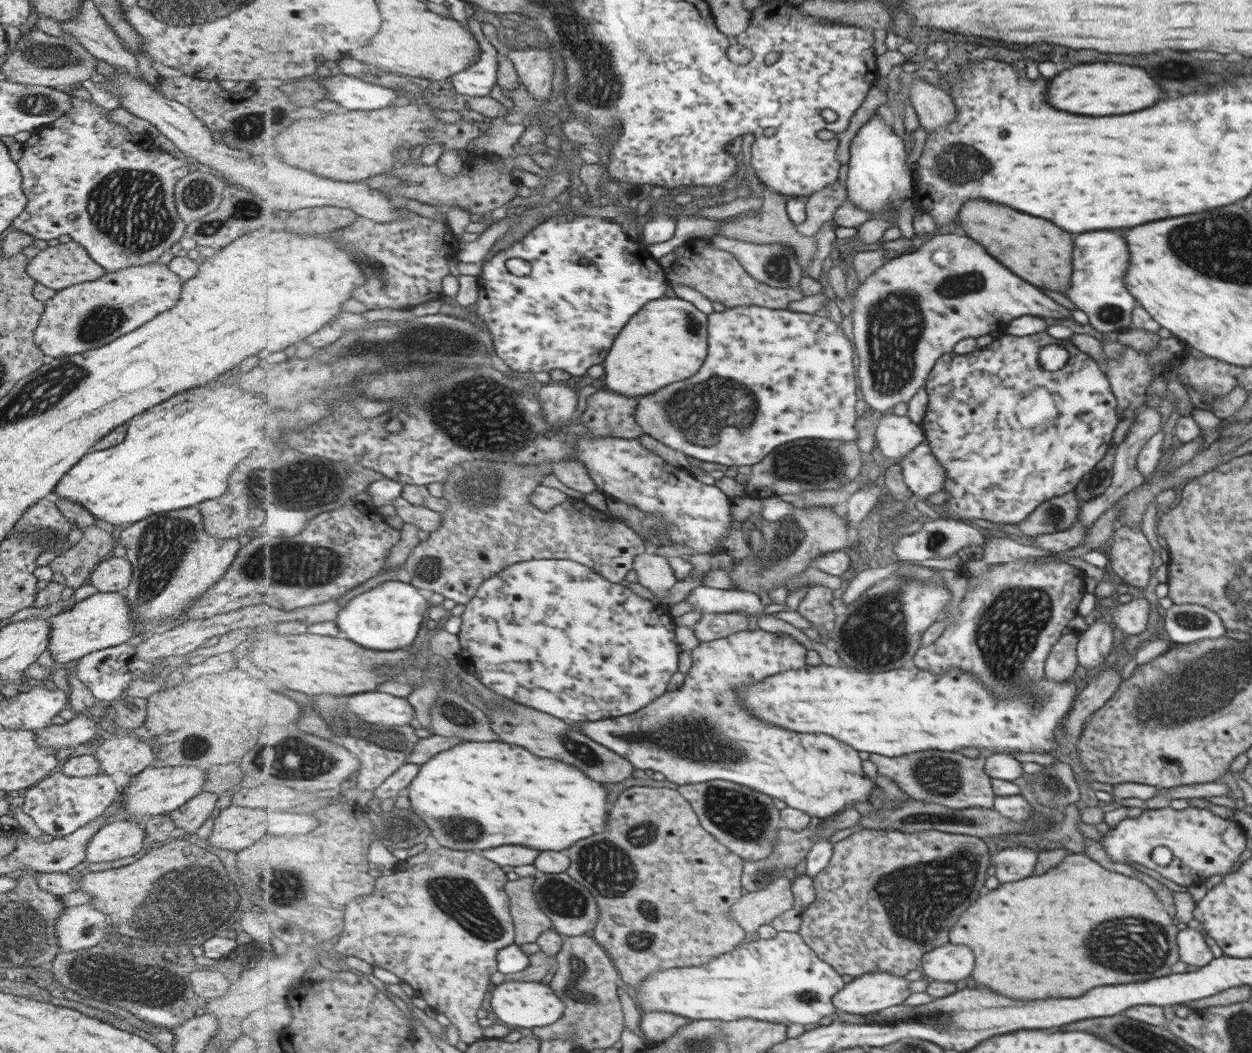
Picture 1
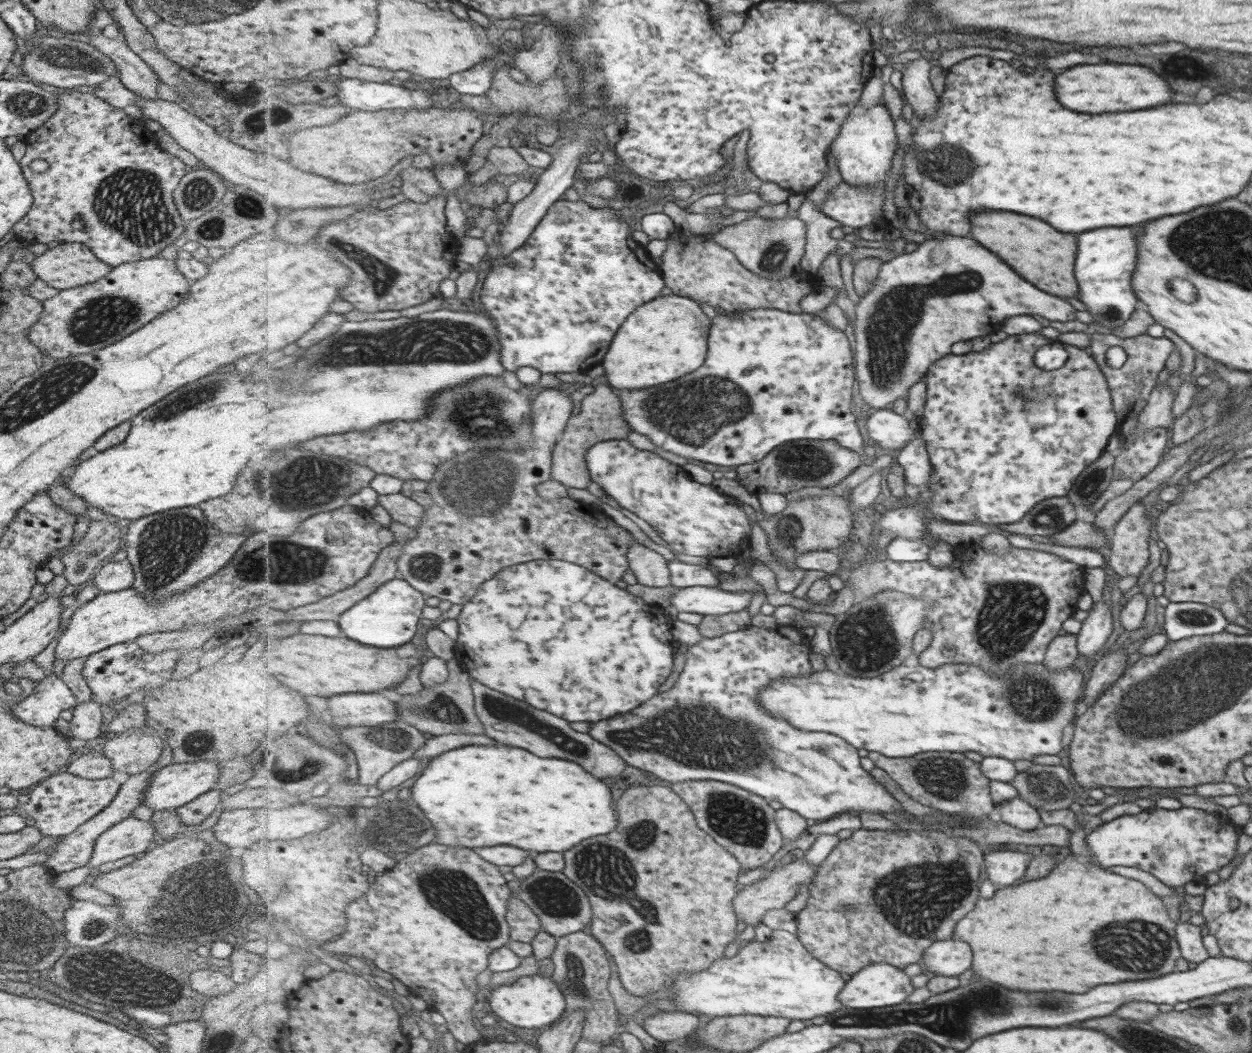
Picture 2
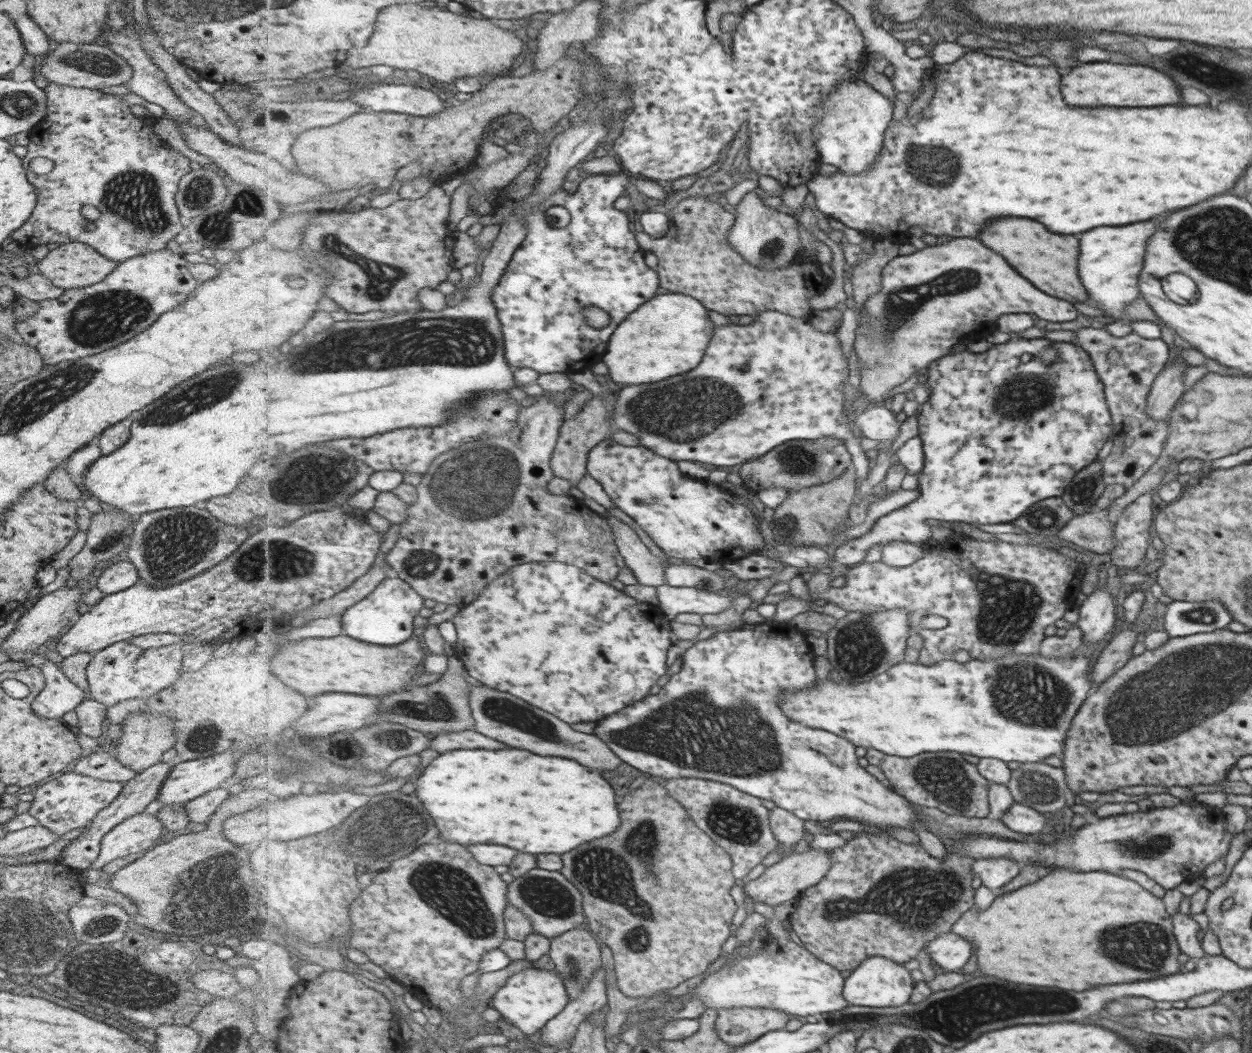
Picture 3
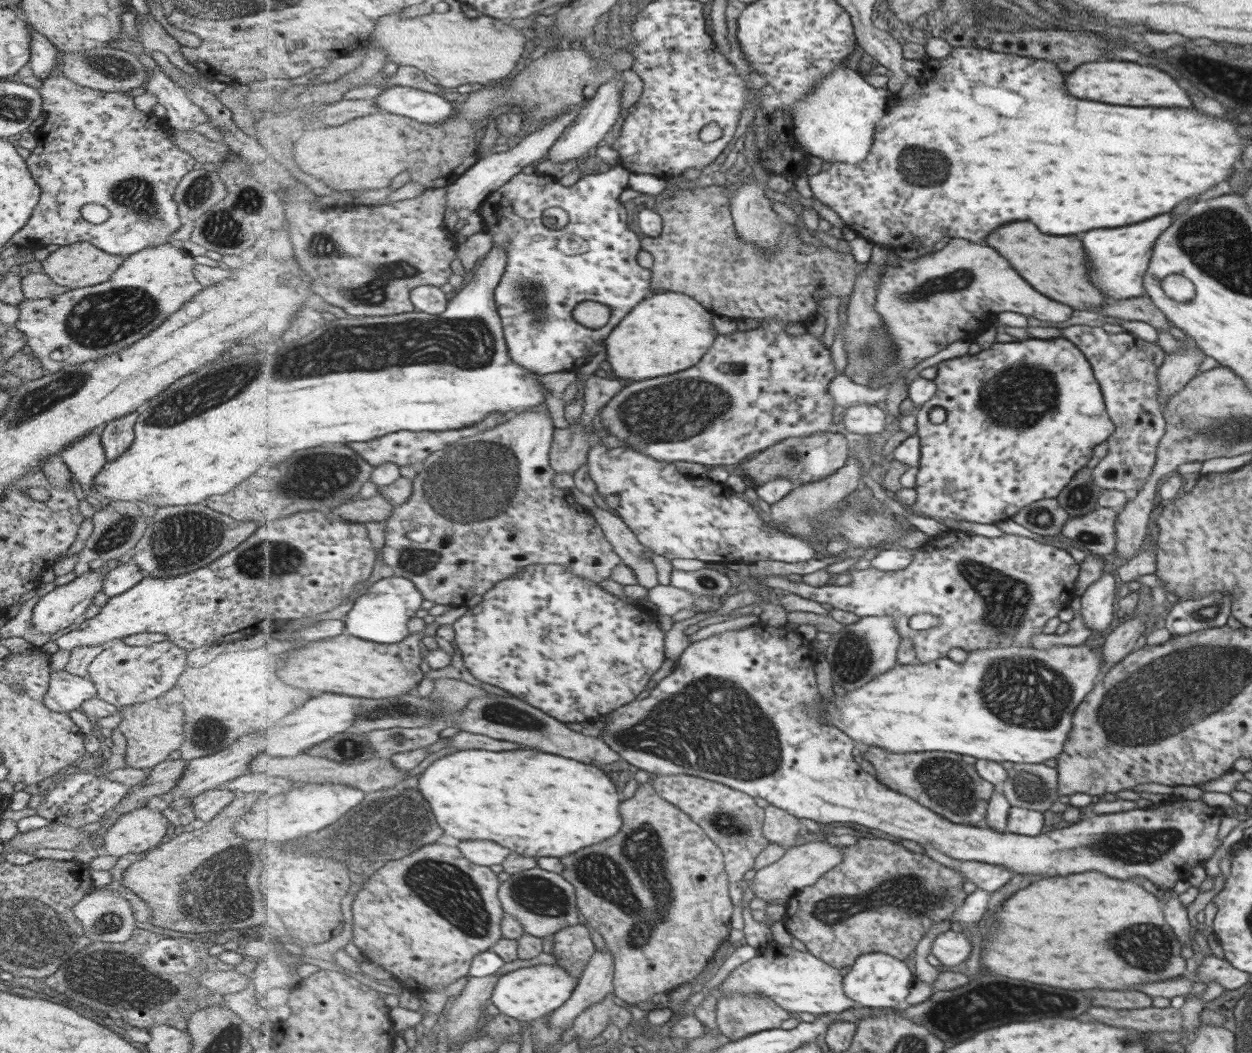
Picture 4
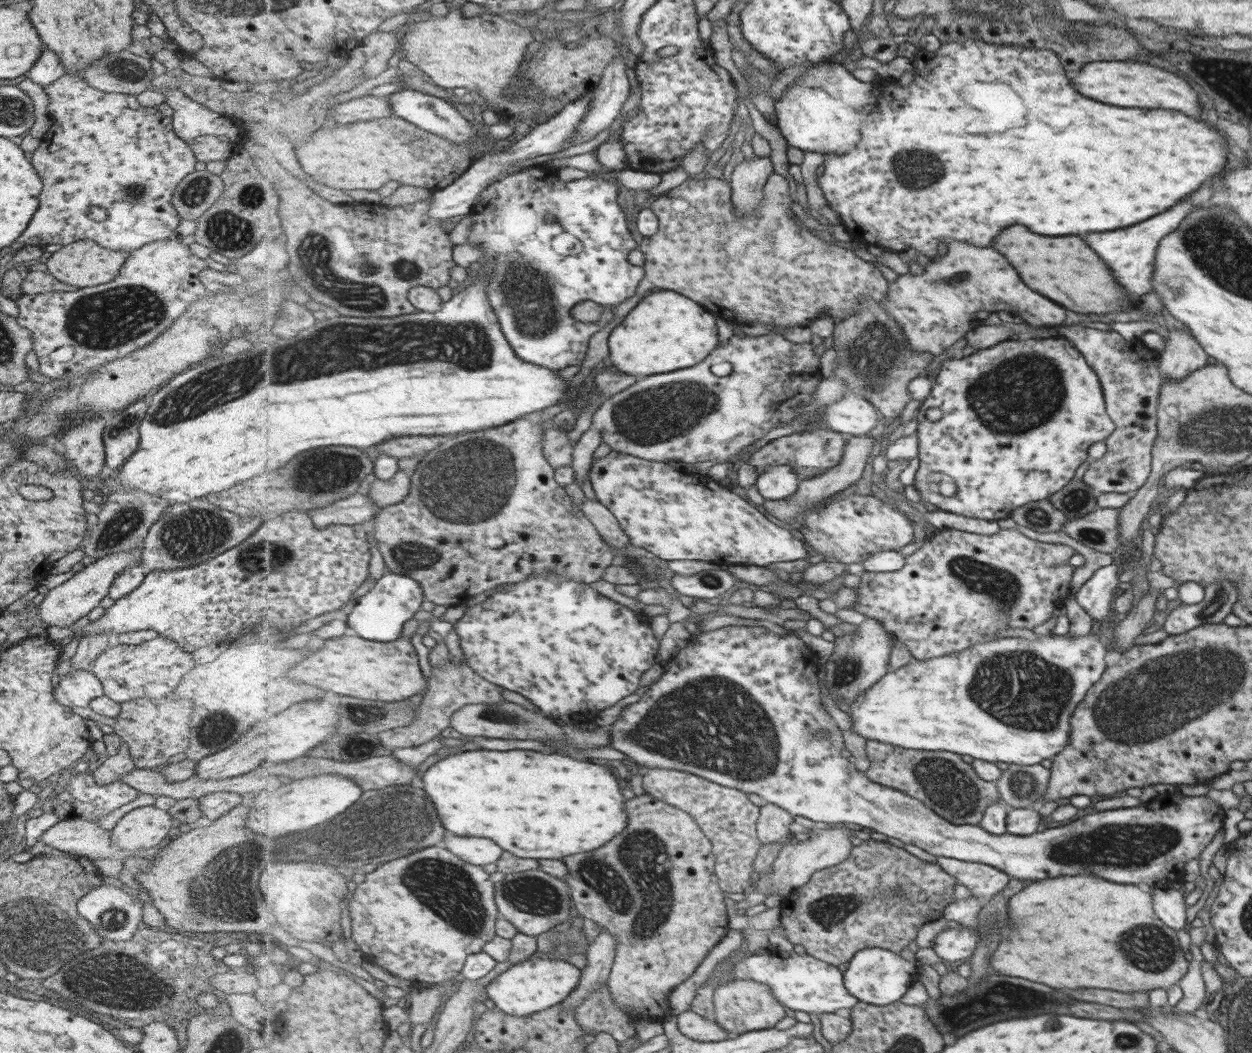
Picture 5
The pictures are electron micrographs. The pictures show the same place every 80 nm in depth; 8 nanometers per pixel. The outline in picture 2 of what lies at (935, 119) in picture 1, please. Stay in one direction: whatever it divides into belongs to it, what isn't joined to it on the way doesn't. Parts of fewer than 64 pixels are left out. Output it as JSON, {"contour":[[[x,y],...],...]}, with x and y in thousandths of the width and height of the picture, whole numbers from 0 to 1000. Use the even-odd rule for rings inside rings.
{"contour":[[[734,55],[730,58],[725,58],[722,60],[723,68],[721,68],[720,82],[723,84],[722,89],[725,98],[728,101],[728,104],[732,106],[732,109],[736,112],[745,112],[748,103],[750,103],[750,93],[748,89],[745,87],[744,80],[742,79],[742,65],[744,65],[744,60],[742,57],[738,55]]]}

